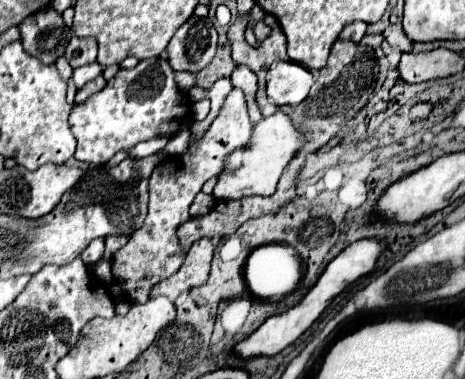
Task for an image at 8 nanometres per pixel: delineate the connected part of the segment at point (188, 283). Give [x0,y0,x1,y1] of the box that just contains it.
[151,238,215,302]

